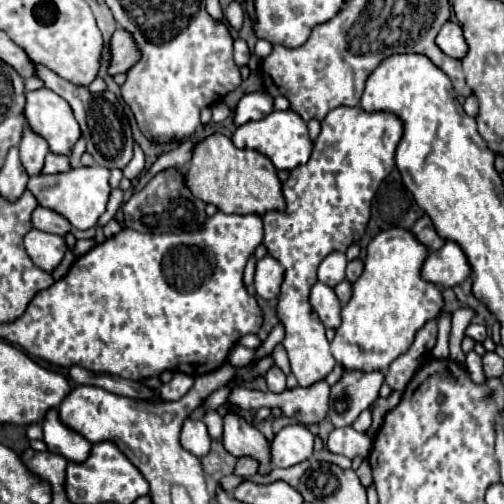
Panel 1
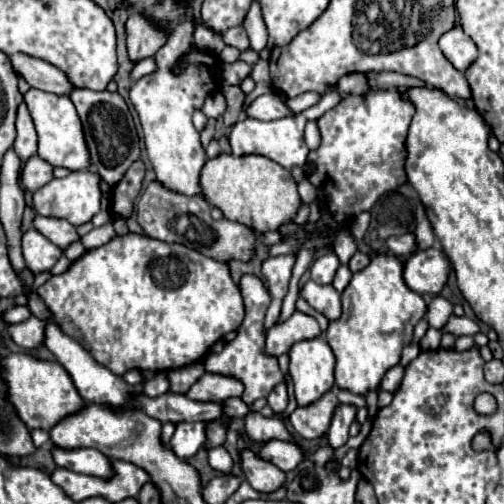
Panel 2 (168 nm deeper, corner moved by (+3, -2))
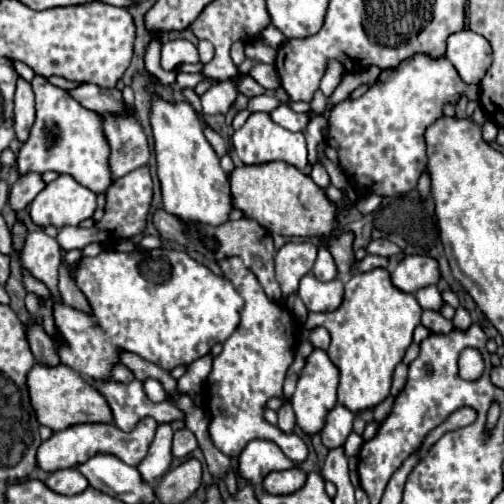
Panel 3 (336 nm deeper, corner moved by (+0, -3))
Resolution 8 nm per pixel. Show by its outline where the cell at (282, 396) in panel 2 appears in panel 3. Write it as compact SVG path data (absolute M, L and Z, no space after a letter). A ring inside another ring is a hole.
M284 400L282 408L278 410L278 428L284 432L292 432L294 424L296 424L296 418L294 418L292 404L290 404L290 400Z

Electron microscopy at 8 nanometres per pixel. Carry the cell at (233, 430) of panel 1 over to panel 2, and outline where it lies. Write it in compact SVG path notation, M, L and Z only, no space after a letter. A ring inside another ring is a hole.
M249 449L241 453L241 467L251 487L255 487L255 491L271 493L271 491L277 491L285 483L285 471L281 471L279 467L275 467L269 461L259 459Z

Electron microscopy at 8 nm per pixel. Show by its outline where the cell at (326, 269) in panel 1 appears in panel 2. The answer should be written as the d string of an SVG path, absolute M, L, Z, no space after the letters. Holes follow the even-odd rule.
M331 251L321 253L321 255L315 257L315 261L311 265L311 279L315 283L327 285L327 283L333 281L337 267L339 267L339 259L337 259L335 253L331 253Z

